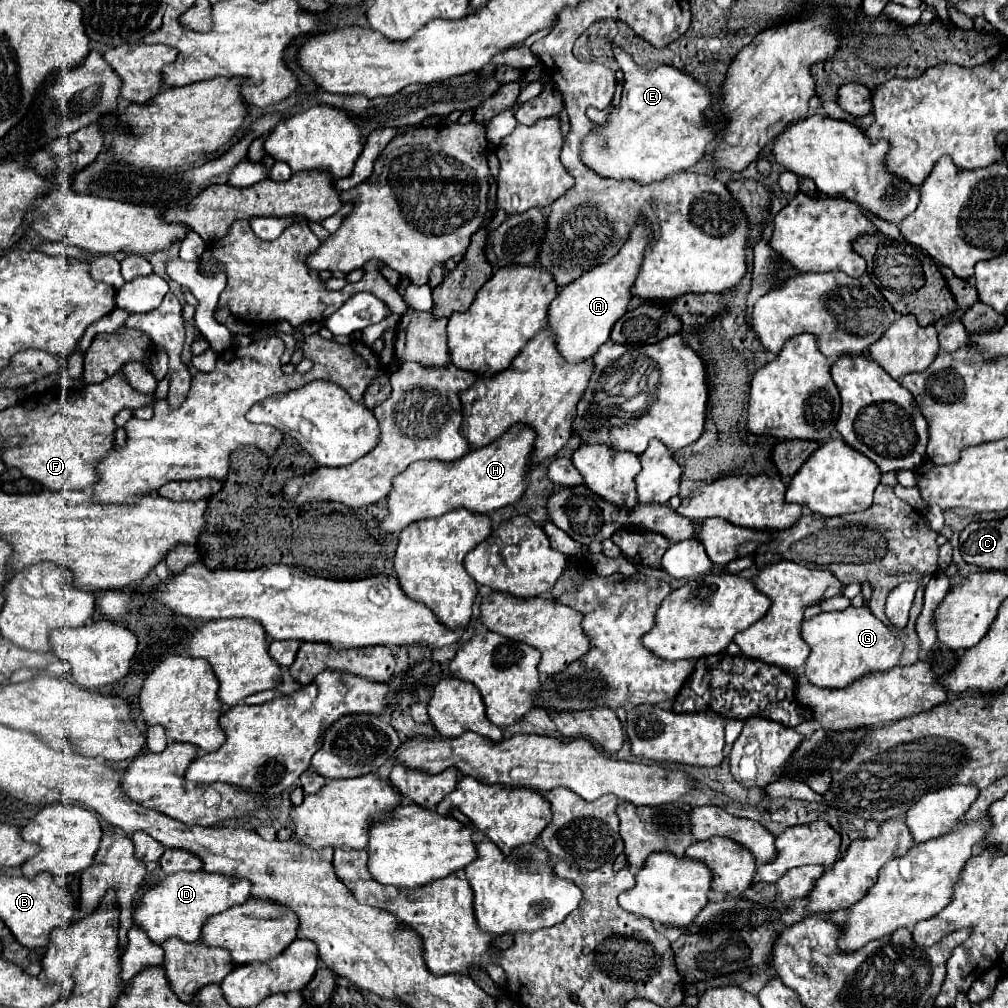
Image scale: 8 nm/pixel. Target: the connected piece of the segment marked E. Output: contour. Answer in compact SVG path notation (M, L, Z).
M619 48L615 50L615 58L625 74L621 104L619 108L611 108L609 126L601 126L597 134L585 138L581 160L605 178L631 178L639 184L651 184L695 166L717 136L713 122L707 118L707 108L713 104L711 90L691 74L669 64L645 72Z

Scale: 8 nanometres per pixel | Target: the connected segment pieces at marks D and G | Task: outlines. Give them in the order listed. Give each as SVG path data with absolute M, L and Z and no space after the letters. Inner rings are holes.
M205 870L169 874L165 878L159 878L159 882L149 888L149 892L145 892L135 908L133 920L157 944L173 936L185 942L197 942L201 938L201 926L207 922L207 918L235 904L243 904L249 898L249 888L251 882L245 882L245 878L225 878L221 874L209 874Z
M849 606L841 612L821 612L803 622L803 640L811 646L805 676L819 688L845 688L869 672L885 672L897 666L903 642L867 606Z

